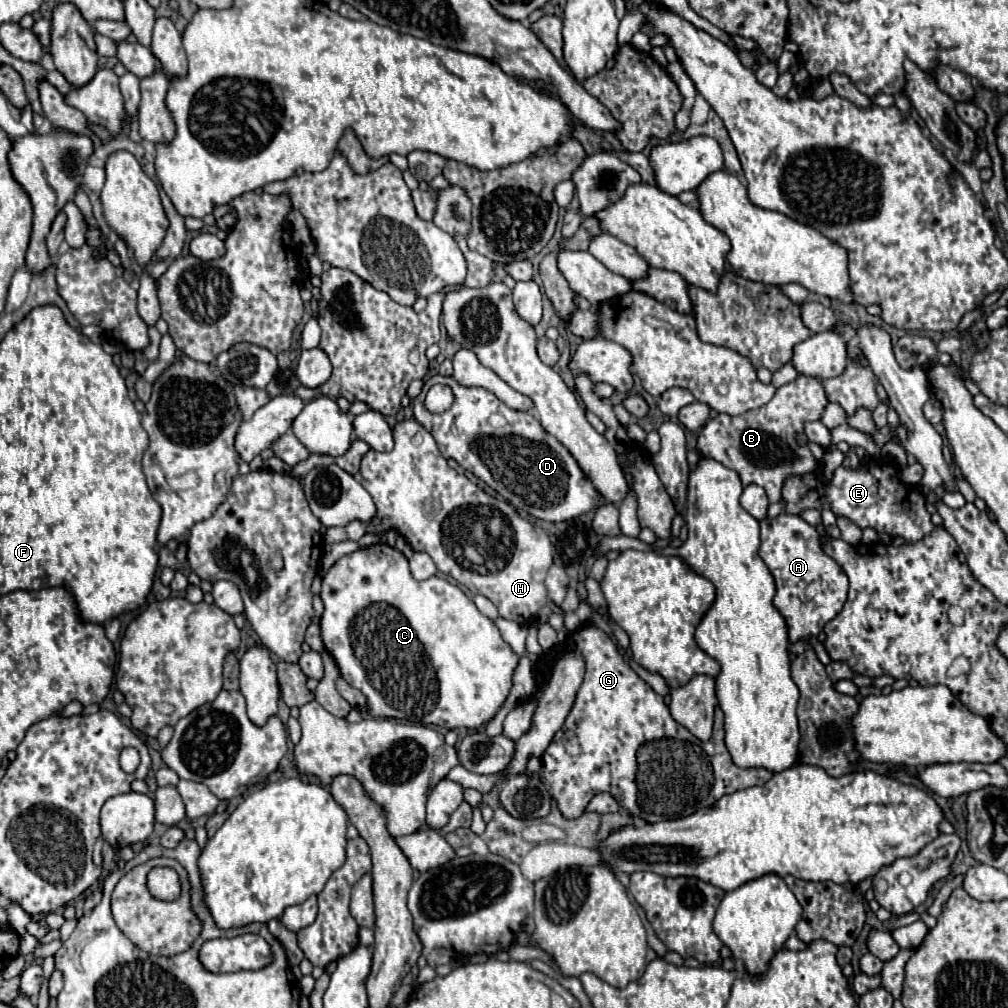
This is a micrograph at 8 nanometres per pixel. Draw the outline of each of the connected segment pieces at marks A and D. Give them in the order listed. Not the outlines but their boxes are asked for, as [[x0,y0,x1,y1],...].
[[759,513,849,643],[413,375,597,521]]

